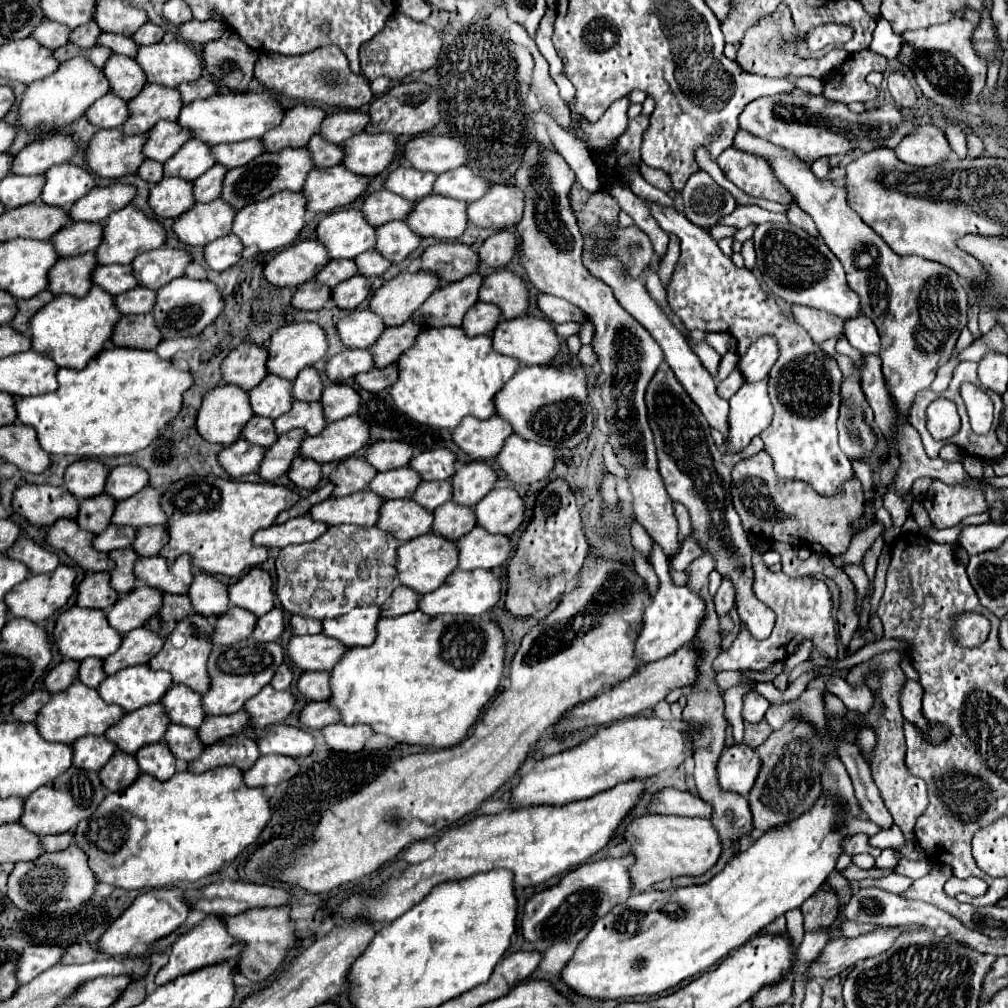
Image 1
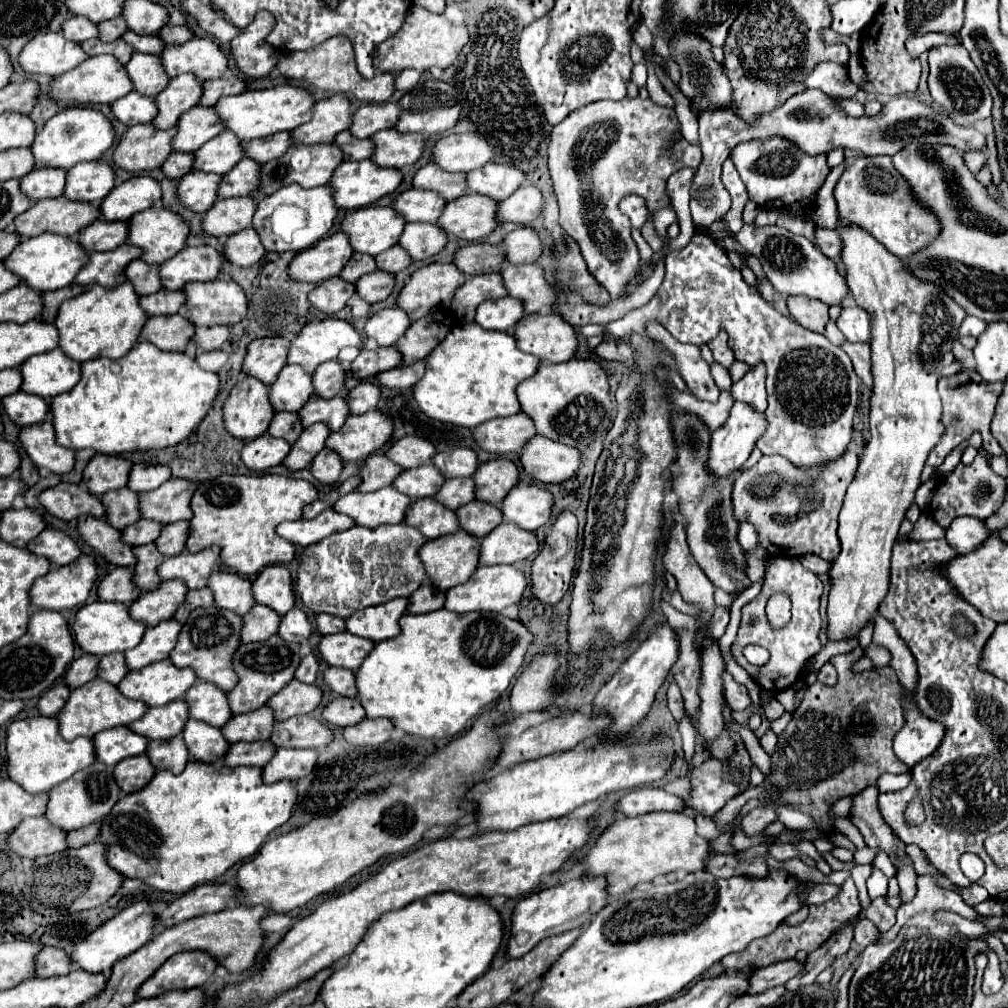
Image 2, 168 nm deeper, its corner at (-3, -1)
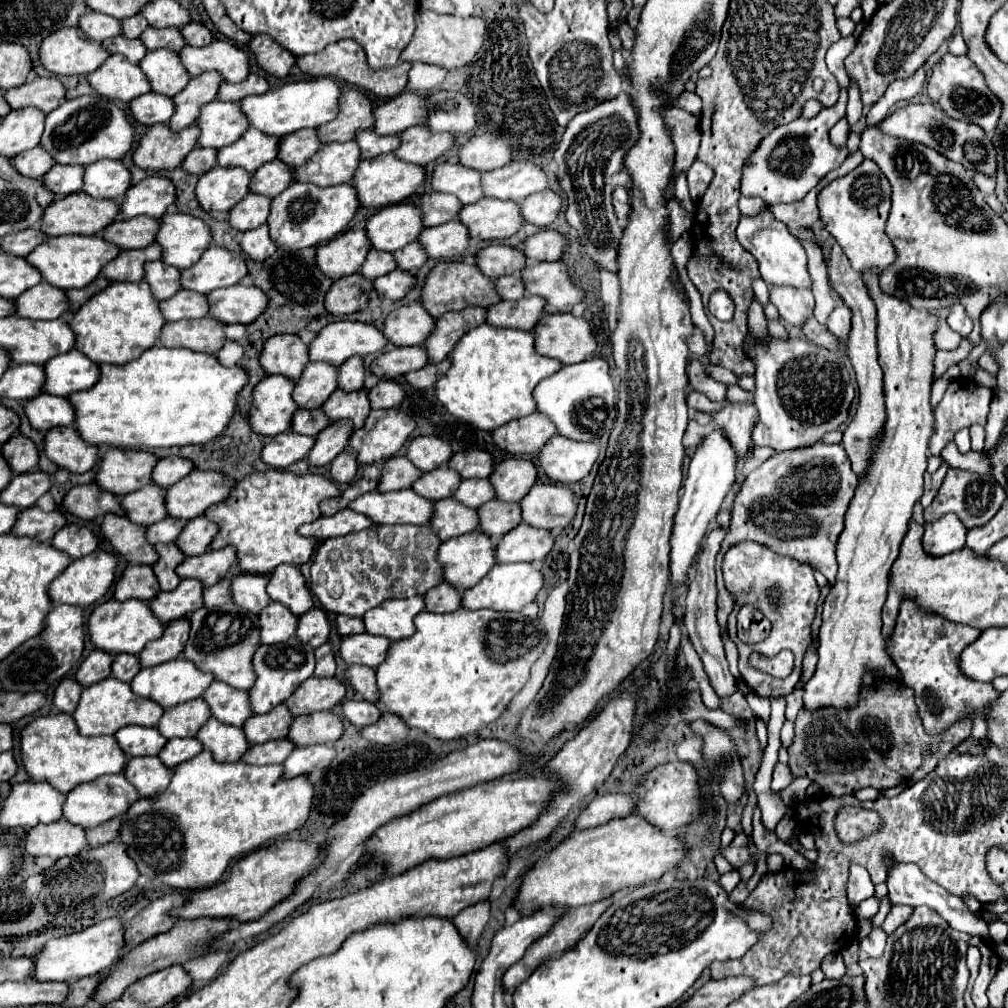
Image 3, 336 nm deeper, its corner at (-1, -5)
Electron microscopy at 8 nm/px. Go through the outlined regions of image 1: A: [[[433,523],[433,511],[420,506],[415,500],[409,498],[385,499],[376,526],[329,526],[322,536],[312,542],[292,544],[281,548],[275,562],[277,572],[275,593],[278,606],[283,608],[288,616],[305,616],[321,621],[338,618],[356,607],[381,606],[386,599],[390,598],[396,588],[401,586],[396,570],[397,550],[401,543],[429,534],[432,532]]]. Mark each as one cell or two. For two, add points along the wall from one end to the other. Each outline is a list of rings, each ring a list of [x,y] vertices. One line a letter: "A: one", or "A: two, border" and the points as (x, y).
A: two, border (375, 526), (389, 531), (401, 542)

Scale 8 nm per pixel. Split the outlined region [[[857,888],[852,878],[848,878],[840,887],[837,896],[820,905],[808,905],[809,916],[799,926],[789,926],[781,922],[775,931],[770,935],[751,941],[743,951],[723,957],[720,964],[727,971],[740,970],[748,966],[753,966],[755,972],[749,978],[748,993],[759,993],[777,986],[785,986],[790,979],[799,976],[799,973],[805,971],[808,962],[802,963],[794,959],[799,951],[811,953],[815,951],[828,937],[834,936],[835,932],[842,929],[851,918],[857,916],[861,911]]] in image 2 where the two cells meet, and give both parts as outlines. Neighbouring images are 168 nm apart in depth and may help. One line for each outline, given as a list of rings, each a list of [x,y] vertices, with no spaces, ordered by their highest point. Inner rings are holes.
[[[850,877],[840,887],[840,892],[837,896],[820,905],[808,905],[809,916],[799,926],[791,927],[781,922],[778,928],[775,928],[775,931],[772,931],[770,935],[751,941],[743,951],[726,955],[720,961],[720,964],[727,971],[740,970],[748,966],[762,968],[778,961],[794,959],[795,954],[799,951],[805,951],[807,954],[815,951],[828,937],[834,936],[835,932],[842,929],[851,918],[856,917],[860,913],[862,908],[859,905],[859,897],[857,895],[857,888]]]
[[[797,959],[778,961],[768,967],[755,968],[749,978],[748,993],[759,993],[777,986],[785,986],[790,979],[805,971],[808,962],[802,963]]]

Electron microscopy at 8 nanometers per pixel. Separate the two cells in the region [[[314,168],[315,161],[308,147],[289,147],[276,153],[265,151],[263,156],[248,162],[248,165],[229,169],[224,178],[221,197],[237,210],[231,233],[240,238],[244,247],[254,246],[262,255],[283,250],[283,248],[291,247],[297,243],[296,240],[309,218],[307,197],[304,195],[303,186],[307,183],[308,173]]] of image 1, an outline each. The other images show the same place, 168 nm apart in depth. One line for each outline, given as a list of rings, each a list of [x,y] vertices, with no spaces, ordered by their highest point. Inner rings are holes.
[[[289,147],[276,153],[265,151],[263,156],[248,162],[248,165],[229,169],[224,178],[221,197],[238,211],[252,202],[269,198],[269,196],[276,194],[276,192],[282,192],[282,190],[303,191],[303,186],[307,183],[308,173],[314,168],[315,161],[308,147]]]
[[[282,190],[276,194],[257,200],[238,210],[231,233],[238,236],[244,247],[254,246],[260,254],[274,253],[297,243],[298,236],[306,226],[309,215],[307,213],[307,197],[304,191],[291,192]]]

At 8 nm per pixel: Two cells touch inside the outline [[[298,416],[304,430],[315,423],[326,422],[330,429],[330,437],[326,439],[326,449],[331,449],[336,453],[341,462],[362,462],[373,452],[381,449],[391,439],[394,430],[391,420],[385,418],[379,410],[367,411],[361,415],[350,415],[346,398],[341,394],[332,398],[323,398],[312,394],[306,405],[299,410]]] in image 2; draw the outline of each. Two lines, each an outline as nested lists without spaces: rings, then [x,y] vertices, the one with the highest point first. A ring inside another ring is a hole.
[[[312,394],[306,405],[299,410],[298,416],[304,430],[315,423],[326,422],[330,432],[336,432],[345,424],[347,416],[350,416],[350,409],[341,394],[332,398]]]
[[[379,410],[350,415],[339,431],[330,432],[326,449],[336,453],[341,462],[360,463],[381,449],[391,439],[393,430],[391,420],[385,418]]]

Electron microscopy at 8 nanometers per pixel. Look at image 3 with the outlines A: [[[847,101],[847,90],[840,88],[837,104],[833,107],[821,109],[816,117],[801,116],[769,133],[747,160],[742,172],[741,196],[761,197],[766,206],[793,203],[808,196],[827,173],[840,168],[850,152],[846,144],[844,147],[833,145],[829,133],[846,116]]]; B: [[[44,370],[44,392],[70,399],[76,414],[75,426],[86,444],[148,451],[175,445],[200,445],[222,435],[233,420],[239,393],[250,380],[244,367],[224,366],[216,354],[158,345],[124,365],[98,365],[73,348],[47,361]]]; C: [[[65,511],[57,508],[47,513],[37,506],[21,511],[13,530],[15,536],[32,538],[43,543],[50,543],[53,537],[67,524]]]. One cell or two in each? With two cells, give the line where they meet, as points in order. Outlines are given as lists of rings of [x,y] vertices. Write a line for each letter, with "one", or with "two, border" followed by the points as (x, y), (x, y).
A: one
B: two, border (100, 365), (99, 379), (92, 386), (85, 390), (70, 393), (67, 396)
C: one

